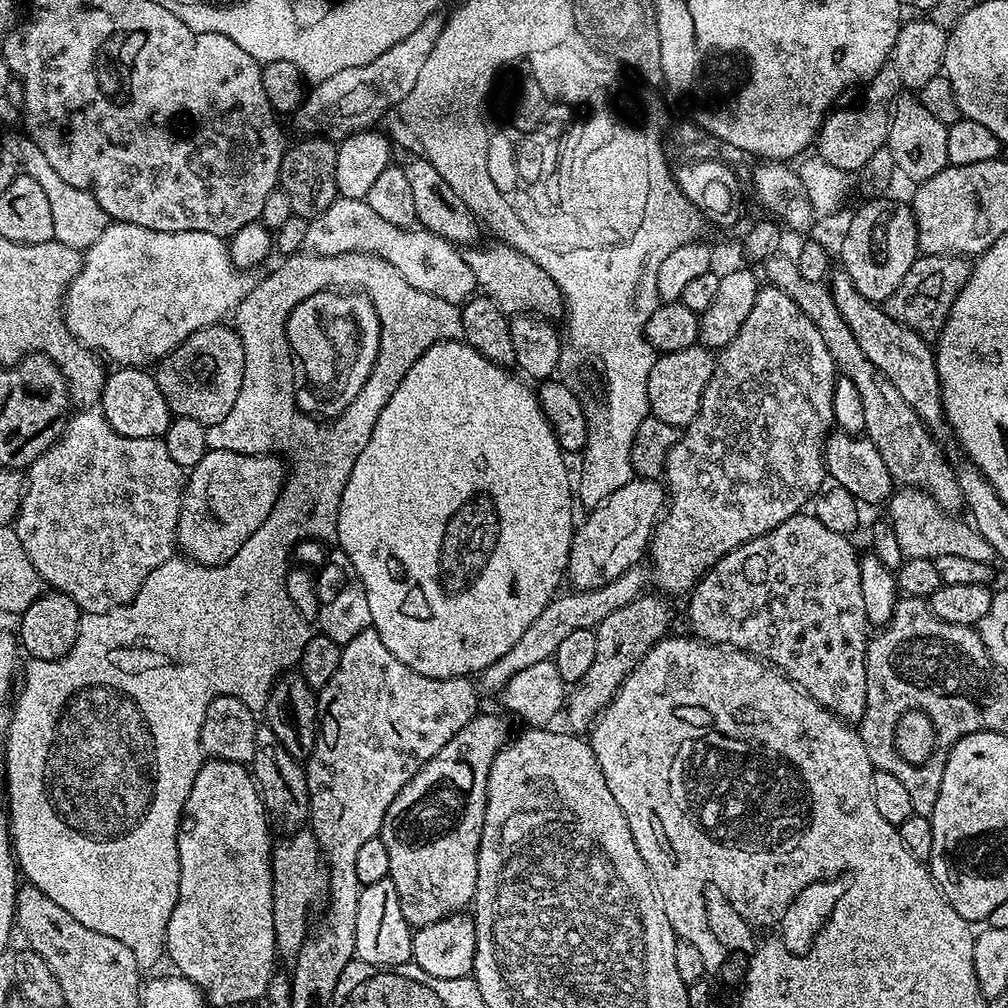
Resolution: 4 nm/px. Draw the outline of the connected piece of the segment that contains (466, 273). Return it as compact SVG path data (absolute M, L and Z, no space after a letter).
M340 196L334 202L330 202L330 206L322 210L322 214L308 221L304 248L313 256L341 256L351 252L368 252L371 256L390 262L390 266L394 266L394 270L398 270L398 274L402 274L402 278L406 278L406 282L410 282L414 290L434 294L434 298L442 298L442 302L450 302L457 306L464 305L478 292L474 270L466 266L464 253L457 245L427 230L411 230L394 226L394 222L386 222L386 218L381 218L375 210L370 210L367 200Z

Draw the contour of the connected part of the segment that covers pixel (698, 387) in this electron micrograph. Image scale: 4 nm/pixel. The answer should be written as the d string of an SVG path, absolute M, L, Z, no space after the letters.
M703 346L674 350L657 355L648 379L648 410L662 422L670 422L678 430L683 429L698 414L702 394L714 374L716 356Z

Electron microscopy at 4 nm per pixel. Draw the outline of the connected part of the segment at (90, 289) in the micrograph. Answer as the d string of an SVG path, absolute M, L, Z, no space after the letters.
M119 222L109 223L108 228L83 253L84 264L80 268L80 273L74 278L74 282L68 288L68 294L64 297L64 321L74 334L74 338L79 340L85 348L99 354L101 357L113 360L116 366L127 366L130 368L144 368L159 362L169 352L172 352L190 334L202 330L211 324L219 324L225 319L224 315L235 313L236 308L246 298L246 294L252 288L253 277L248 276L247 271L236 268L232 264L232 259L228 253L227 243L221 237L214 234L202 234L202 230L182 230L181 232L167 232L166 230L146 230L146 226L134 226L133 224L122 224Z

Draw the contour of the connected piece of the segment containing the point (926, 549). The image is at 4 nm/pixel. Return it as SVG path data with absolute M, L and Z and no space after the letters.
M901 487L887 501L886 508L887 519L891 520L894 526L894 534L898 534L898 546L902 546L905 557L909 560L937 560L946 554L974 558L974 562L992 560L988 555L986 538L982 538L982 534L978 534L978 530L967 519L951 512L943 512L934 502L934 498L930 498L930 494L926 494L920 488Z

